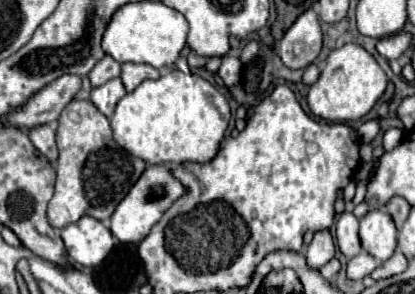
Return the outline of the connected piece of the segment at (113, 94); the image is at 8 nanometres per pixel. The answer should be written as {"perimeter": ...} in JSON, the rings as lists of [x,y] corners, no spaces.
{"perimeter":[[[112,78],[110,82],[102,84],[102,86],[96,86],[92,88],[92,94],[90,94],[90,100],[94,102],[94,106],[104,114],[104,116],[112,116],[118,100],[126,94],[124,86],[122,86],[122,80],[120,78]]]}

